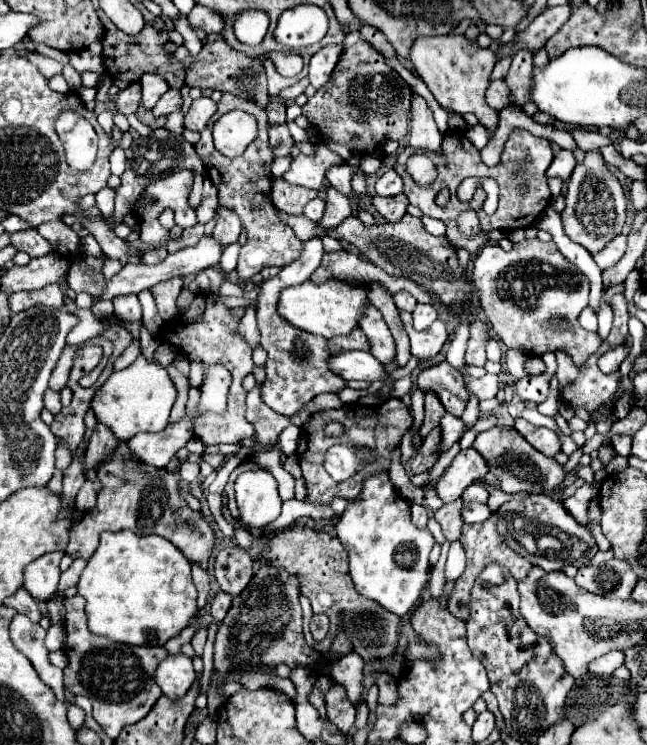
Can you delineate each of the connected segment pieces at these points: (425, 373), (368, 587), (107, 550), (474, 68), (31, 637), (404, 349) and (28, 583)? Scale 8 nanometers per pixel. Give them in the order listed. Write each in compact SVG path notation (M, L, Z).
M447 361L425 367L417 377L417 385L423 391L433 389L441 397L441 403L451 415L457 417L463 415L463 409L469 399L469 391L465 387L461 373L455 367L451 367Z
M379 471L363 479L359 501L351 503L335 525L337 537L349 553L349 573L357 591L399 617L415 607L429 581L429 553L435 545L427 529L417 529L411 523L409 507L411 505L395 491L389 473Z
M131 531L103 533L97 551L91 555L79 577L77 593L87 601L85 613L89 631L127 645L165 645L189 625L197 611L197 589L191 581L191 565L171 541L159 535L139 537Z
M435 35L435 37L417 37L411 55L409 55L417 75L425 81L437 103L455 113L475 113L479 123L493 131L497 129L499 117L497 111L485 103L485 89L489 85L489 75L495 67L497 53L493 49L483 49L477 41L465 39L465 35Z
M25 615L13 617L9 625L9 635L13 645L33 663L39 677L55 689L59 701L65 701L63 671L49 663L49 651L45 647L45 629L39 623L31 623Z
M371 283L367 287L367 299L381 311L385 323L389 325L389 331L391 331L391 335L395 339L395 345L397 345L395 363L399 367L405 367L407 361L409 361L409 355L411 355L409 353L409 337L407 337L407 333L403 329L403 323L399 319L399 309L393 301L393 295L385 287L381 287L379 283Z
M53 551L37 557L25 567L25 589L35 597L35 599L49 599L57 591L59 583L59 563L63 551Z

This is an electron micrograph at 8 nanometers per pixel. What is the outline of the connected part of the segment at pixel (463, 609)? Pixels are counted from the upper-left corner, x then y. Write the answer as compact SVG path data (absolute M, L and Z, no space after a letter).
M491 515L487 521L483 523L471 523L471 525L463 525L463 533L461 533L461 545L467 553L467 569L465 573L461 575L461 579L457 581L457 589L453 591L453 601L449 601L449 611L457 617L457 619L463 619L467 621L469 617L469 593L473 589L473 583L475 579L481 575L481 571L491 565L491 563L499 563L501 567L505 567L507 571L511 571L511 575L519 581L521 577L525 577L525 573L531 569L531 563L521 557L519 553L515 553L511 547L505 545L503 537L497 533L495 529L495 521L497 521L497 515Z

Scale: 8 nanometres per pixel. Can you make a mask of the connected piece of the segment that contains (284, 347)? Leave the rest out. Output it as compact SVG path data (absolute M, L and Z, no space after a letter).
M319 237L305 241L305 249L301 257L293 261L293 265L283 267L277 277L265 279L257 295L257 325L261 331L261 347L267 351L267 363L265 363L267 379L263 383L261 397L273 411L287 417L293 417L295 413L299 413L315 395L325 391L337 393L339 389L345 387L345 381L325 367L325 357L329 357L327 339L305 333L301 329L293 329L293 325L285 325L281 317L277 317L277 309L275 309L279 291L283 287L299 285L301 281L309 279L313 269L319 267L321 255L323 255L323 245Z

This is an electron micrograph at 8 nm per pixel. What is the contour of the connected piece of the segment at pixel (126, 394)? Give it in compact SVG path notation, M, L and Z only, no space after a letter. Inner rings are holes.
M143 353L123 371L115 371L107 383L95 393L91 409L95 417L109 425L119 441L127 441L139 431L161 431L169 423L171 407L177 399L177 389L167 373L167 369L157 361L149 361Z

